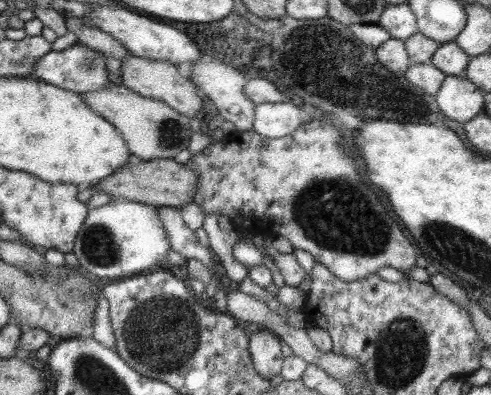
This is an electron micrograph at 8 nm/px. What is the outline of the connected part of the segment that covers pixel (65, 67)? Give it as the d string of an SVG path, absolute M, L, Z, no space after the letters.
M79 42L61 51L50 50L47 54L42 55L42 57L38 57L38 63L34 65L32 73L35 79L55 85L56 87L61 87L62 89L67 89L68 91L73 91L77 94L97 90L106 82L110 82L106 77L106 64L100 52L94 51Z

